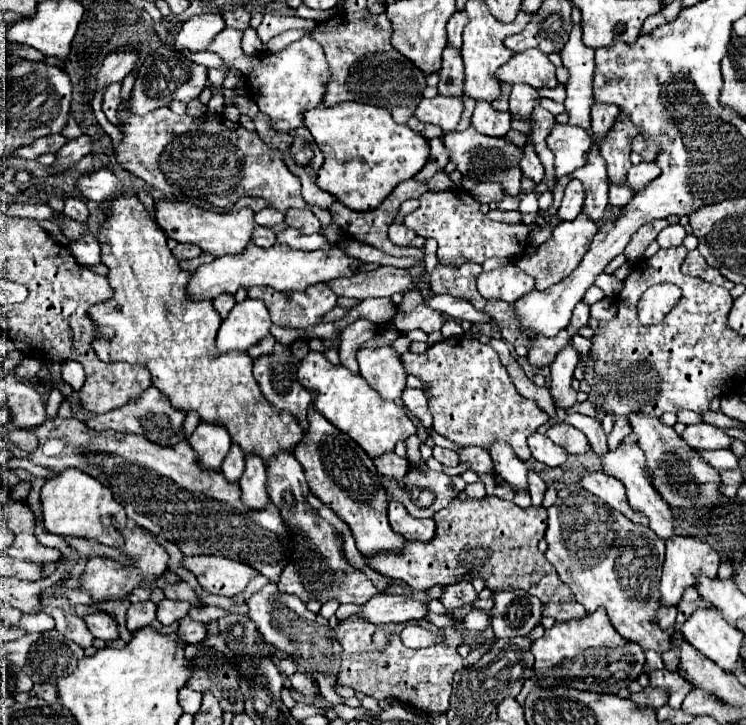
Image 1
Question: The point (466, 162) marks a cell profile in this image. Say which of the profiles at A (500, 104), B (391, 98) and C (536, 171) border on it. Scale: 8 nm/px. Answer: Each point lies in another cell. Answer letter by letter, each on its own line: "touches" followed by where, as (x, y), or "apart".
A: apart
B: apart
C: touches (519, 162)

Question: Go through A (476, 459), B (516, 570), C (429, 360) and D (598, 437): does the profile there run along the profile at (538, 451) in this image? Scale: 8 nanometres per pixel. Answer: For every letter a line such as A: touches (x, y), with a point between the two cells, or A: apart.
A: apart
B: apart
C: touches (528, 444)
D: apart

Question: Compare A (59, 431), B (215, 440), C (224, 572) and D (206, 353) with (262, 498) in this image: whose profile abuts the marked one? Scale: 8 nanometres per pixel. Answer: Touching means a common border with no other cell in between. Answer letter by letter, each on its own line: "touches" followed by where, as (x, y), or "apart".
A: touches (245, 504)
B: apart
C: apart
D: touches (256, 455)

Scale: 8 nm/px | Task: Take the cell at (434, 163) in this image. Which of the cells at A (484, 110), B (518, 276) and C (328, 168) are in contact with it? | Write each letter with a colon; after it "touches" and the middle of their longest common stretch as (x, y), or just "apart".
A: apart
B: apart
C: touches (427, 159)

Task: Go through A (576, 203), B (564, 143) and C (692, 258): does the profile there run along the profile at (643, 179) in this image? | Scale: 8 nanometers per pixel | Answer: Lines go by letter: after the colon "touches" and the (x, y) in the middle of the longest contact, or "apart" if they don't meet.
A: apart
B: apart
C: apart

